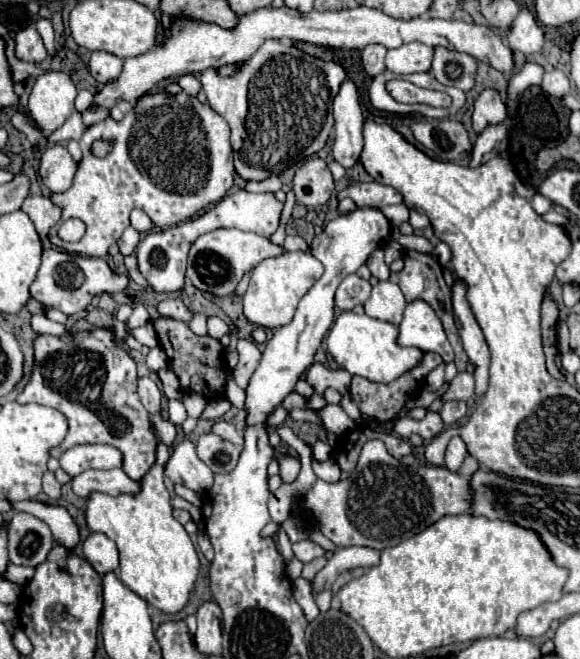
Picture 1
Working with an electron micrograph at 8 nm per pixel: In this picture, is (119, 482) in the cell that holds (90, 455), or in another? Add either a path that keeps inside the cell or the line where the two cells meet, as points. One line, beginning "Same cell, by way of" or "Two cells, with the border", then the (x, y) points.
Two cells, with the border (72, 477), (77, 476), (78, 474), (84, 472), (84, 470), (89, 469), (122, 469)

